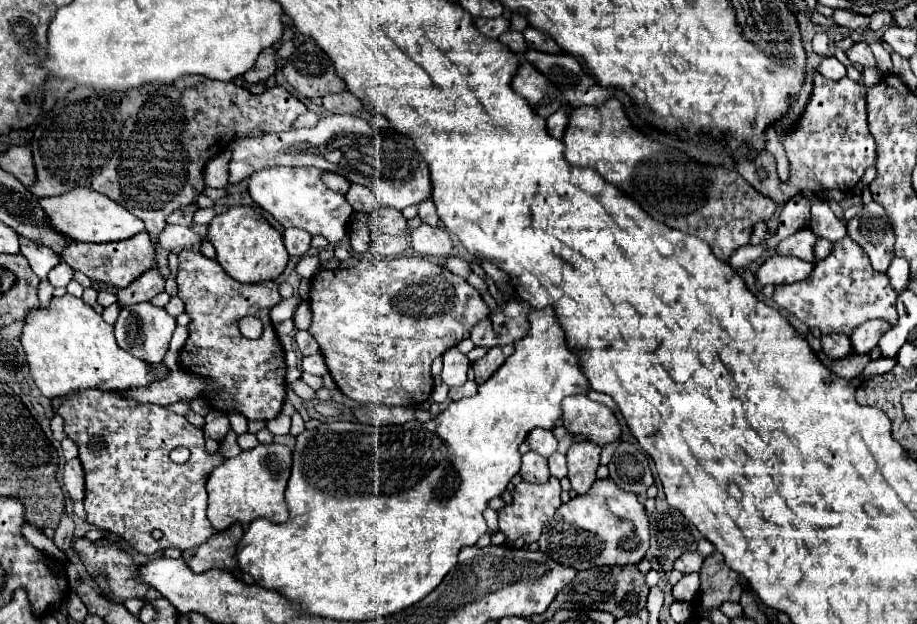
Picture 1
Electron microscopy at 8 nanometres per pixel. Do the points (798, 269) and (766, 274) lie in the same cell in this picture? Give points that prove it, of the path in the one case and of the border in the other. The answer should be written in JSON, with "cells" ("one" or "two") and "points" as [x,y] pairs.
{"cells":"one","points":[[783,271]]}

